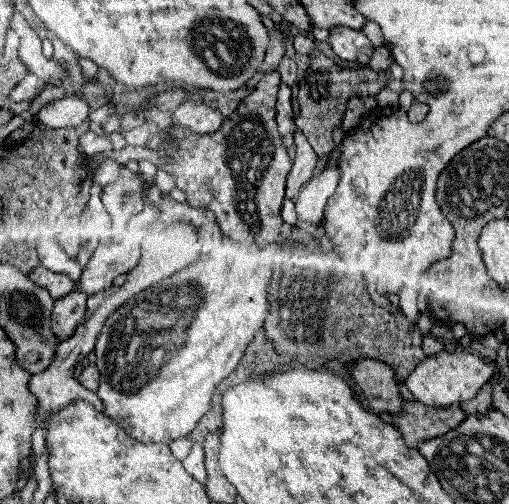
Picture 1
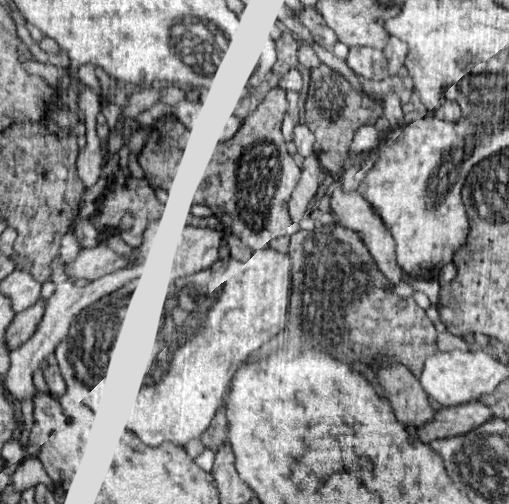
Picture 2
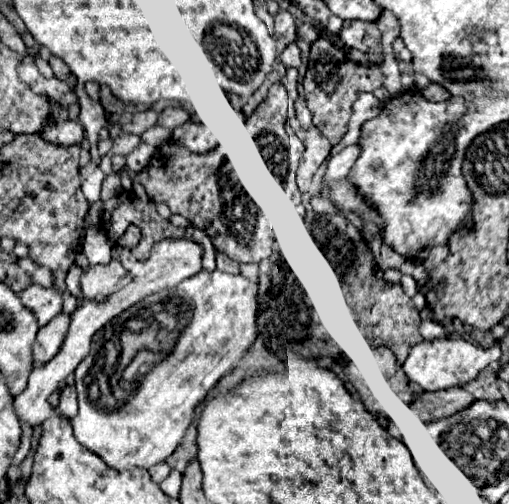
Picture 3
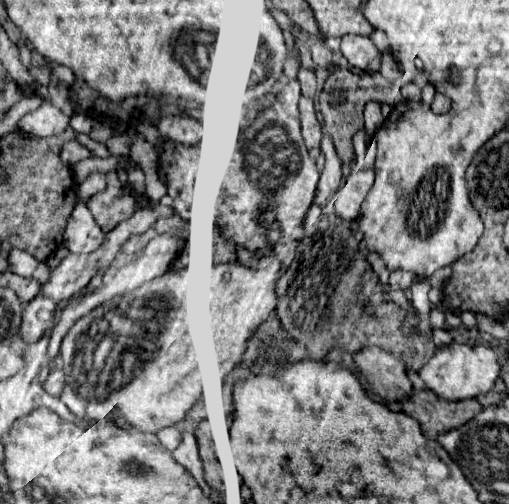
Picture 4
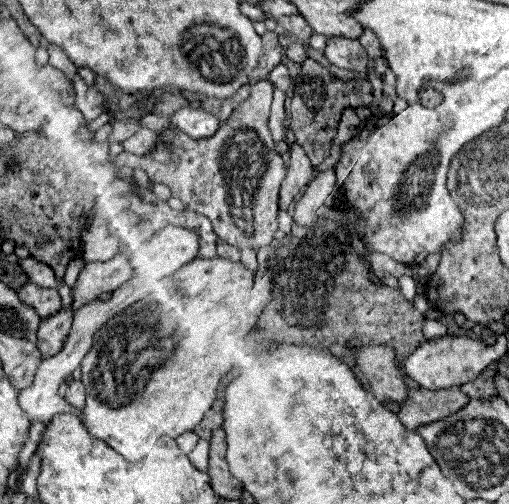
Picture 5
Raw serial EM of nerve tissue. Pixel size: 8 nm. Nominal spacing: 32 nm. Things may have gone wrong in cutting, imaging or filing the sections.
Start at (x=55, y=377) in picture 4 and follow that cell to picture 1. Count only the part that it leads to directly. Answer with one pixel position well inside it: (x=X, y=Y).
(x=90, y=378)

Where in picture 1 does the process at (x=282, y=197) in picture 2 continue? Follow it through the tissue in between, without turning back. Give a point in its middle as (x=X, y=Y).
(x=240, y=173)

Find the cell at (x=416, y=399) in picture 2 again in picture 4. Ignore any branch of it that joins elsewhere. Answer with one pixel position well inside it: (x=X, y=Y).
(x=387, y=373)

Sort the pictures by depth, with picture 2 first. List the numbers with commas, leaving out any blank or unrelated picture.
2, 3, 5, 1, 4

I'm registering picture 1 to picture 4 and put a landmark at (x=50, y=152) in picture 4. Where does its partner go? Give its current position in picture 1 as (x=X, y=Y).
(x=65, y=143)

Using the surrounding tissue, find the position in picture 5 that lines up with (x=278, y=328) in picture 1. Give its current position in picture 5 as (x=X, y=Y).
(x=277, y=311)

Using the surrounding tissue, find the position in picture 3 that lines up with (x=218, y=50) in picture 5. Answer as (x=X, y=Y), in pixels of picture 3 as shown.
(x=238, y=51)

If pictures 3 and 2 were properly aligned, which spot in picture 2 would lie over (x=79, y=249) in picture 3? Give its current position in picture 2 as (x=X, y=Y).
(x=68, y=236)

